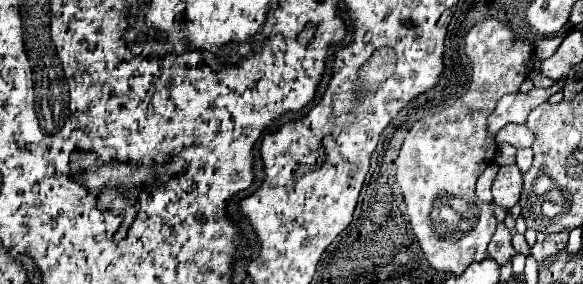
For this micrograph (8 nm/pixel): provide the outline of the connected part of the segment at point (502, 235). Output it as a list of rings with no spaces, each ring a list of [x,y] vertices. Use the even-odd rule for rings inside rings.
[[[497,222],[497,230],[495,230],[487,250],[489,250],[489,256],[497,264],[507,262],[515,254],[515,248],[511,246],[511,234],[509,234],[509,230],[507,230],[507,226],[503,222]]]

